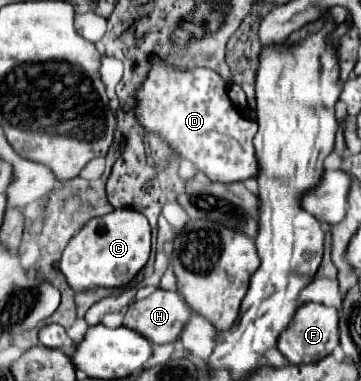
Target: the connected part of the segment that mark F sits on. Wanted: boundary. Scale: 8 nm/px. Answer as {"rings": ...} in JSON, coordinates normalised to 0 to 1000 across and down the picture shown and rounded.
{"rings":[[[850,795],[823,811],[812,843],[801,858],[778,874],[767,906],[773,921],[812,953],[812,958],[839,958],[839,953],[878,953],[895,937],[906,937],[934,906],[939,906],[939,816],[928,806],[900,806],[889,795]]]}

